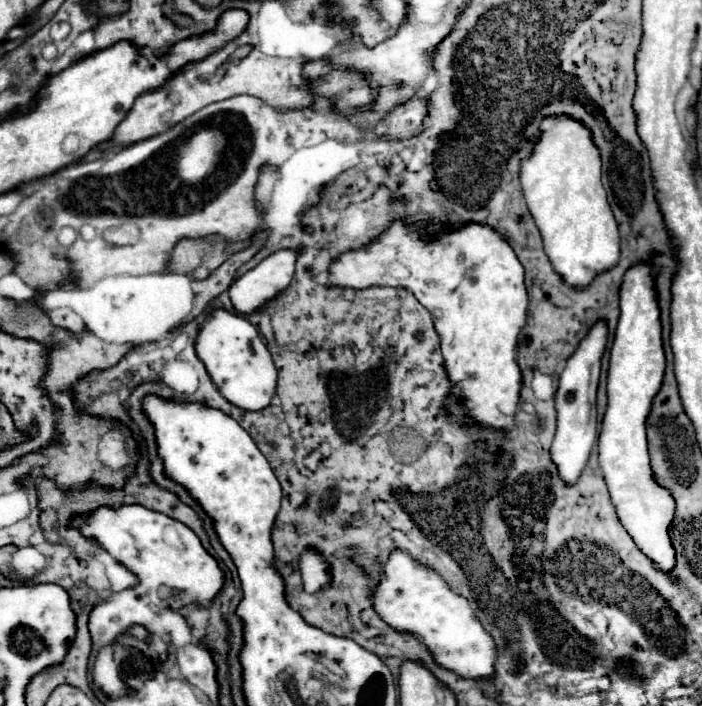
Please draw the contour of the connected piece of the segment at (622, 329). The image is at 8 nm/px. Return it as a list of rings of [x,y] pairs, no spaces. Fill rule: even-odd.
[[[647,264],[629,268],[627,276],[623,278],[621,316],[611,346],[607,382],[609,404],[599,434],[599,464],[619,520],[639,548],[667,572],[675,566],[675,550],[671,548],[671,538],[667,534],[675,514],[675,500],[669,490],[661,488],[653,478],[645,436],[645,418],[651,410],[651,398],[655,392],[659,392],[665,372],[659,306],[653,278],[655,270],[647,268]]]

